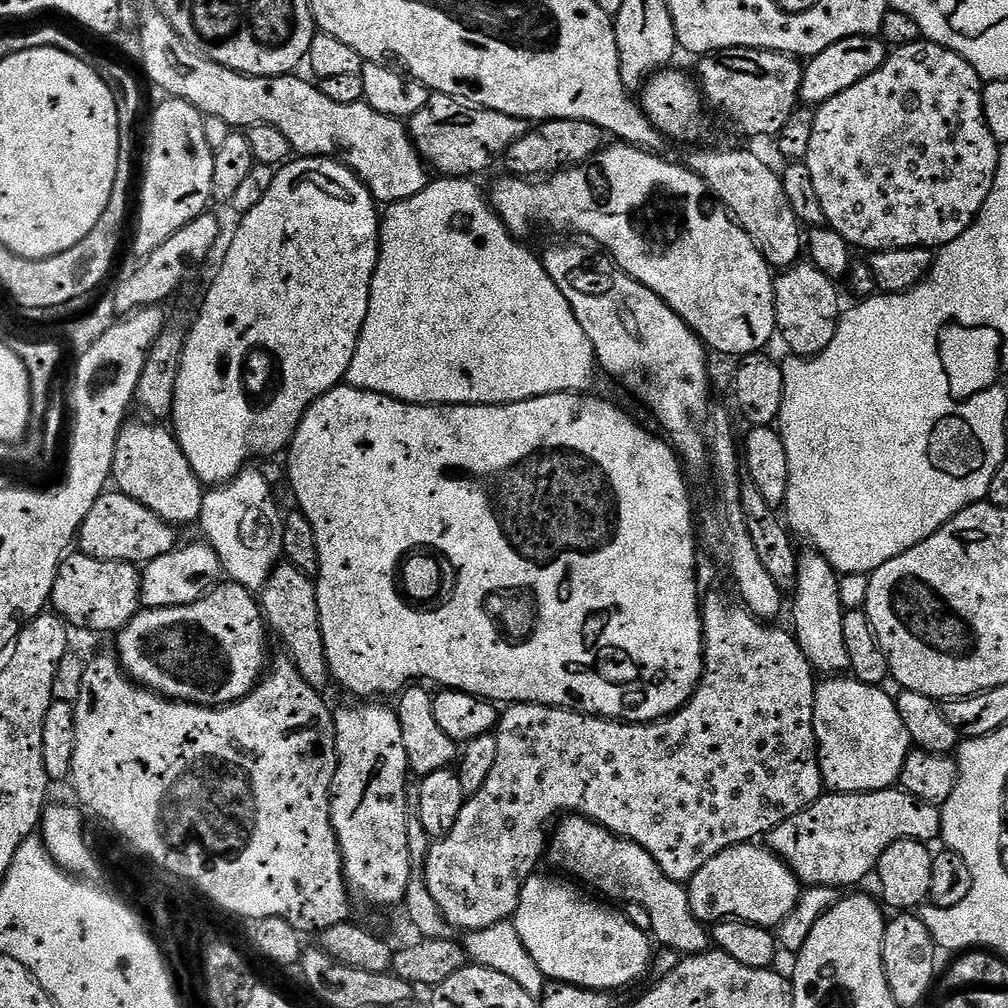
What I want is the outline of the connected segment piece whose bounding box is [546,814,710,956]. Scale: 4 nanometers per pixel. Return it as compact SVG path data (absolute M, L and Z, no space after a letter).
M568 814L551 829L546 860L561 868L565 877L587 886L593 893L601 892L596 893L601 897L609 896L604 897L609 901L624 900L628 904L643 906L646 914L650 914L651 935L661 949L684 956L697 956L700 952L709 951L709 929L693 914L687 887L667 876L662 866L658 866L658 862L654 862L654 858L650 858L650 854L632 840L615 836L585 816Z

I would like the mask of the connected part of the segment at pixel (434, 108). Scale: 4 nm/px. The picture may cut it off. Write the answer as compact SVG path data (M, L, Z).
M432 92L426 106L418 110L407 121L408 132L412 135L414 146L420 151L429 169L437 168L441 177L459 176L472 178L475 172L484 172L492 163L499 161L506 150L518 138L528 133L529 121L519 120L510 114L477 108L455 96Z

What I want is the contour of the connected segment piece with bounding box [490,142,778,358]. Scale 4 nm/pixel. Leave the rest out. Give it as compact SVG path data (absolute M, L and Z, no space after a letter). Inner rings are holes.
M616 142L613 145L613 148L611 146L605 147L586 164L577 164L574 168L566 168L562 172L537 179L535 182L528 178L507 178L508 180L498 181L493 186L492 192L490 188L492 208L500 217L500 221L507 226L508 231L517 238L528 238L524 236L530 235L532 227L537 224L540 228L549 228L552 232L560 232L556 234L575 234L577 237L587 238L599 245L605 253L612 252L613 258L616 259L613 260L615 267L622 269L627 276L642 282L642 286L646 286L654 294L661 296L692 327L692 331L704 341L713 353L721 352L724 356L739 358L749 356L751 352L764 352L767 349L767 344L771 342L772 336L774 340L778 332L776 327L776 286L773 269L764 259L764 255L760 253L760 249L756 247L756 243L748 237L746 230L740 228L732 213L713 196L712 191L708 189L707 182L698 174L691 172L683 163L671 164L670 161L663 160L660 154L655 151L636 148L633 144Z

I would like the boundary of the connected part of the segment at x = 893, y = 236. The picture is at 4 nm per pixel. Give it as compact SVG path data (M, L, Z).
M921 38L916 44L902 46L889 55L888 61L874 74L862 78L850 90L842 90L834 98L815 109L814 134L810 134L810 150L806 163L810 170L810 179L814 181L814 191L822 202L822 214L828 219L827 227L833 228L853 249L865 248L868 254L885 252L895 248L931 248L939 250L945 244L954 242L958 234L965 232L976 221L986 198L990 198L990 190L994 186L996 171L1000 165L1001 145L997 144L994 134L990 134L990 126L986 126L984 117L984 90L977 72L957 54L931 40Z

